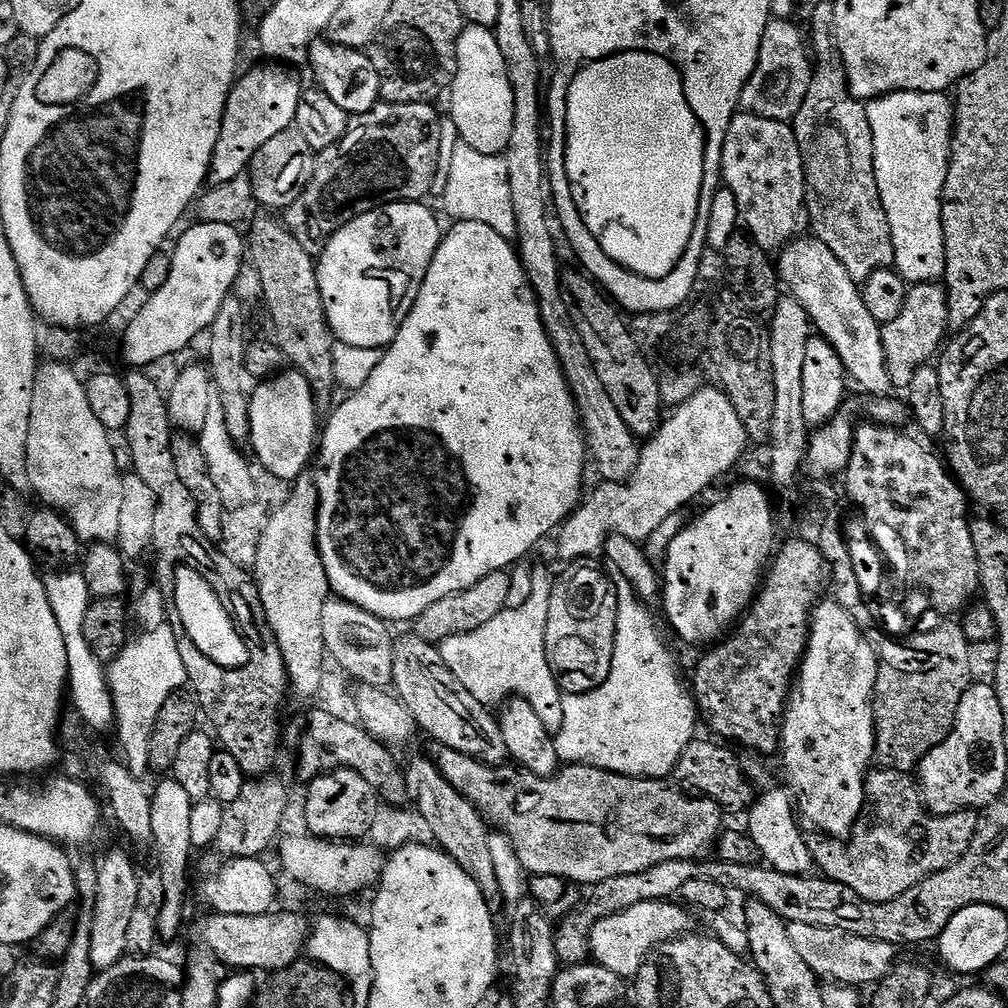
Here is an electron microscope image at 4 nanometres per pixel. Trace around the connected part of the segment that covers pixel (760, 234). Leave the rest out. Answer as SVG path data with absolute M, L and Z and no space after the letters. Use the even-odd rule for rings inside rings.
M737 111L726 130L720 174L723 187L728 188L730 194L734 194L734 202L738 202L740 224L765 252L775 253L809 231L810 193L804 181L802 150L791 123Z

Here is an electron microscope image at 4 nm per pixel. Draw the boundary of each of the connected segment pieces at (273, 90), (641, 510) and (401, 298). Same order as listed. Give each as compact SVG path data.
M272 67L276 68L256 68L245 76L243 73L232 85L222 118L222 130L218 134L218 146L214 146L214 158L208 167L209 185L231 182L247 173L254 154L258 154L270 138L289 131L295 125L302 85L290 73L283 72L280 69L283 67Z
M707 386L701 387L693 396L685 402L685 404L677 404L675 405L672 417L665 419L663 423L659 425L657 428L655 435L651 437L641 447L640 449L640 461L638 462L636 469L634 470L634 474L629 480L624 481L623 484L610 484L607 482L597 483L597 488L593 490L592 493L585 495L583 497L582 503L577 507L576 511L572 513L571 516L568 517L567 520L564 521L563 524L560 525L558 531L555 533L554 541L556 540L556 552L561 556L564 560L572 560L568 562L580 562L585 558L592 558L588 556L592 556L595 552L599 553L601 549L603 549L604 544L607 542L607 538L609 535L621 535L624 538L632 539L637 542L647 541L649 536L654 534L654 530L658 530L658 526L662 526L662 522L666 522L666 518L670 518L670 514L674 514L675 512L687 509L689 506L688 503L691 502L695 496L700 496L704 491L707 490L708 487L711 486L712 483L715 482L719 476L724 476L728 471L735 469L737 465L741 463L745 459L746 453L744 451L750 447L750 441L748 439L748 431L744 429L742 424L742 418L738 418L738 414L734 410L734 406L730 402L730 398L727 394L722 391L719 387L713 386L713 388L707 388Z
M403 200L397 204L383 204L381 208L375 208L366 214L362 214L358 218L354 218L354 222L342 226L333 236L328 237L326 243L323 245L323 248L325 247L324 253L318 256L316 277L318 278L318 286L322 294L324 313L328 319L328 327L331 328L333 337L335 337L339 343L383 350L392 343L392 339L398 334L402 322L410 314L410 310L418 298L418 290L424 284L426 270L430 270L430 262L434 258L434 254L438 250L442 239L442 227L440 228L439 222L436 221L435 214L432 213L426 205L427 203L413 202L411 200Z

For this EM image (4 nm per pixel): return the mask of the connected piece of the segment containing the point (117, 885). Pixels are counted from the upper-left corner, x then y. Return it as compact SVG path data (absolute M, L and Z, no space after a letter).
M116 848L104 856L104 861L98 864L98 898L92 911L92 933L90 934L90 962L93 969L103 970L114 966L118 961L125 959L128 947L126 946L126 929L134 910L141 907L140 876L136 873L136 864L123 852Z

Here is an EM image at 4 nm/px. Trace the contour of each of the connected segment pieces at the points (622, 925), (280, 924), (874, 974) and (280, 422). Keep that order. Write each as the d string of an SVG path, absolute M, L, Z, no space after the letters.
M644 900L626 910L615 912L613 916L601 916L592 926L591 959L597 964L606 966L606 970L614 970L614 974L622 978L634 978L644 964L645 958L659 944L677 940L691 929L688 928L692 924L688 914L690 912L687 907L672 900Z
M273 910L261 916L208 914L200 924L200 940L204 943L201 945L232 970L255 970L263 974L282 970L301 959L310 935L310 924L296 912L280 911Z
M788 924L788 933L790 942L794 942L794 950L802 954L806 966L810 966L810 970L814 970L814 974L824 982L875 986L887 978L888 971L898 960L897 945L870 938L858 938L858 934L850 934L841 928Z
M295 370L281 371L263 382L257 383L256 389L250 393L250 445L256 451L256 456L260 459L260 464L265 473L278 478L290 478L297 480L309 467L314 456L315 438L318 434L318 424L316 428L316 399L312 396L312 388L306 382L306 378Z

